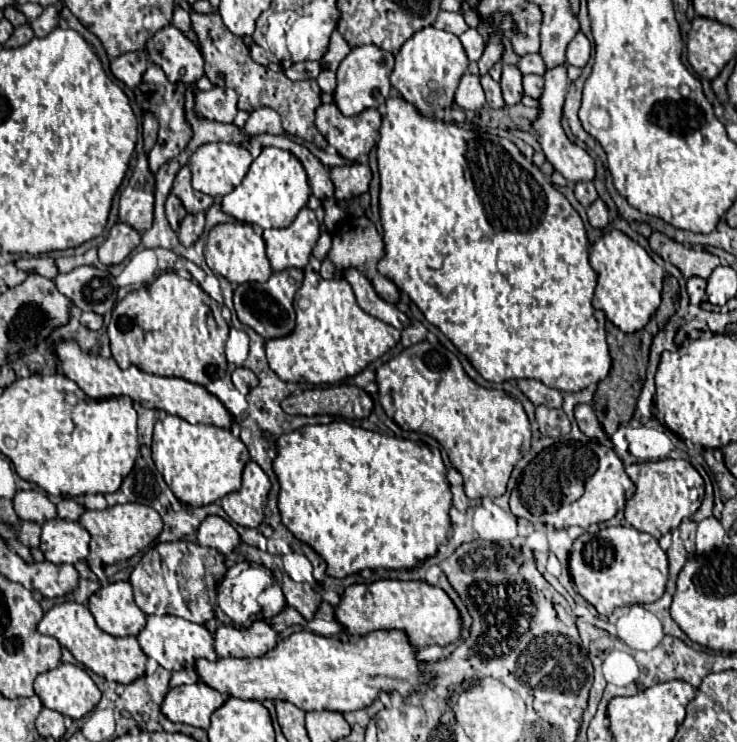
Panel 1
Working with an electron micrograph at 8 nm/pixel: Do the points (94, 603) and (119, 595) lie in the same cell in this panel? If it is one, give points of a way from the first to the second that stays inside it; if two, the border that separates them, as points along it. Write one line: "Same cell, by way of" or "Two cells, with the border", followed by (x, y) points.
Same cell, by way of (106, 602)

